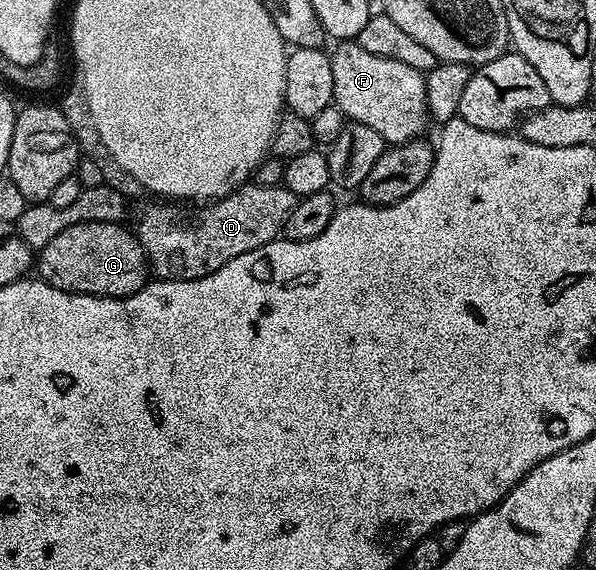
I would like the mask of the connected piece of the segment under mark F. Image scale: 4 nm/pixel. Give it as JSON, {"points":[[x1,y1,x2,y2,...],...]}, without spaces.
{"points":[[340,41,333,47,336,48,330,51,334,73,332,103,342,112,345,120,370,125,370,129,374,129,374,133,378,133,388,145,405,143,425,134,424,126,430,123,430,116,424,88,426,79,421,72,410,69,410,65,402,65,402,61,390,61,390,57,374,57,374,53,366,53,366,49,355,41]]}

